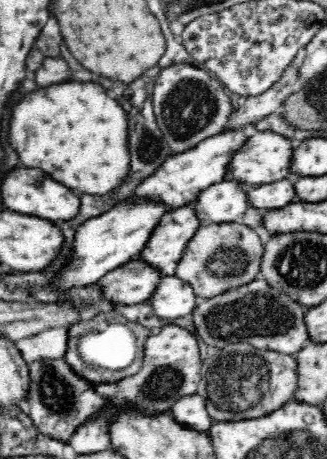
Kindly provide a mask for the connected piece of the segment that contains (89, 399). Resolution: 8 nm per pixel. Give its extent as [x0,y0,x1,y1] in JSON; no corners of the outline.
[27,358,107,442]

